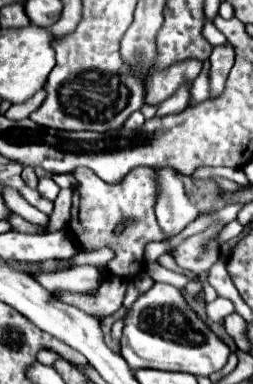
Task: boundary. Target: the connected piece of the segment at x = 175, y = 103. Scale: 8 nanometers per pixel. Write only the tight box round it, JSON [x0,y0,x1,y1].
[156,86,190,118]

